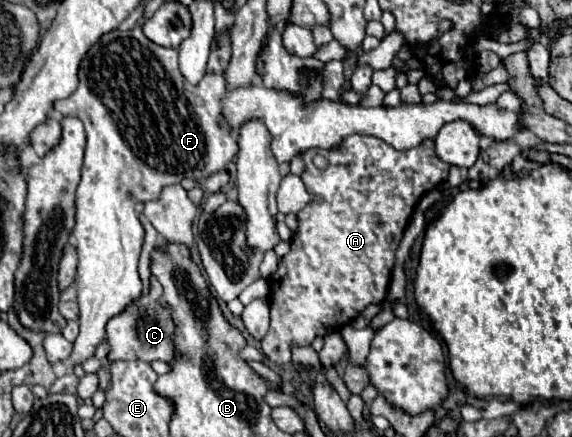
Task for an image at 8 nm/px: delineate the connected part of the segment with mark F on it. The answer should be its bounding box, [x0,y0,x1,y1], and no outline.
[55,28,521,368]

